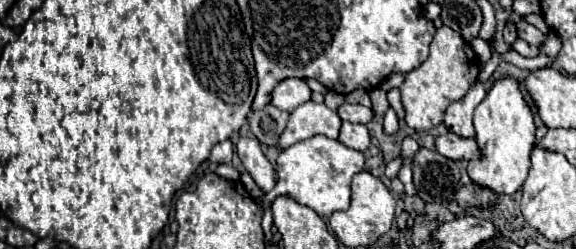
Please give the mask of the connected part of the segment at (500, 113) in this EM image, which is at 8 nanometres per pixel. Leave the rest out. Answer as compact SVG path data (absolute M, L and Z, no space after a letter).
M514 78L498 80L480 106L474 112L474 118L490 118L492 120L492 146L480 148L480 158L468 162L468 176L474 184L482 188L490 188L496 194L516 194L530 170L528 154L534 146L534 118L530 106L520 92L520 86Z

